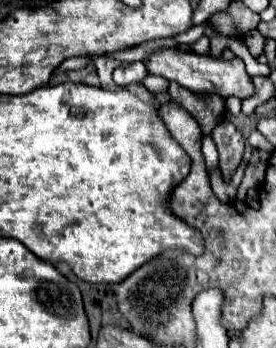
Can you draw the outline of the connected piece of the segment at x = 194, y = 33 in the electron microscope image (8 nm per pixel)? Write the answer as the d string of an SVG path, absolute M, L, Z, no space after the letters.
M207 20L205 24L199 24L199 26L193 26L193 28L189 28L187 32L183 32L183 34L179 34L179 36L175 36L175 40L179 42L179 44L195 44L201 36L203 36L203 32L205 32L205 28L213 28L213 22L211 20Z

